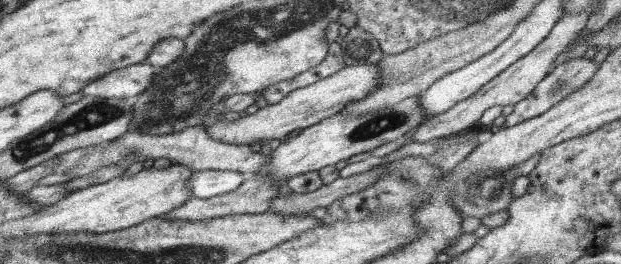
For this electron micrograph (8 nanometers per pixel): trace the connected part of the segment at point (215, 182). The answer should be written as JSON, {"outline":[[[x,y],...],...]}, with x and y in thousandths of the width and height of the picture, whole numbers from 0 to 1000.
{"outline":[[[327,644],[312,648],[301,686],[311,746],[338,754],[375,727],[388,705],[393,663],[375,644]]]}

